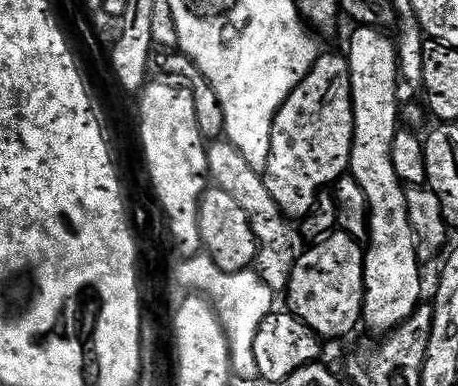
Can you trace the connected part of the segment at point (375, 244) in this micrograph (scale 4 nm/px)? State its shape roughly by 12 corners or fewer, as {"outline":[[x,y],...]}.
{"outline":[[353,29],[349,175],[370,207],[362,324],[423,303],[400,131],[398,48]]}

